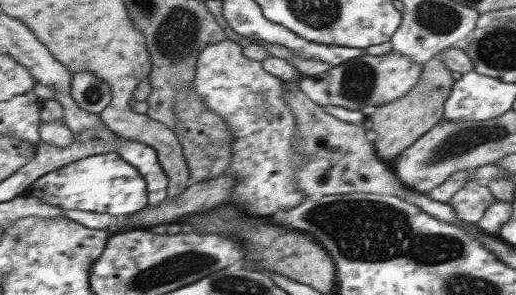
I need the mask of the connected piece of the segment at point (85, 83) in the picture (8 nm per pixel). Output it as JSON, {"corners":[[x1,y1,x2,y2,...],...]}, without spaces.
{"corners":[[82,72,73,76,72,96,80,108,99,115,114,100,112,86,99,74]]}

